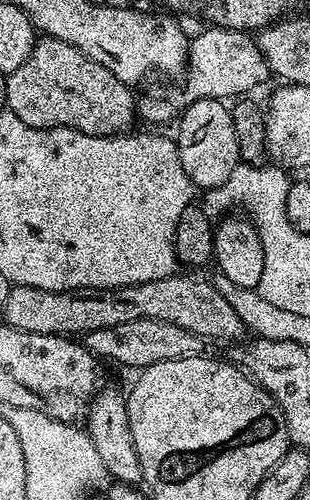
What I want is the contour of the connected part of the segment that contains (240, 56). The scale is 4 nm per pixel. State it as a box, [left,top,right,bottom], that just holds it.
[136,25,271,124]

